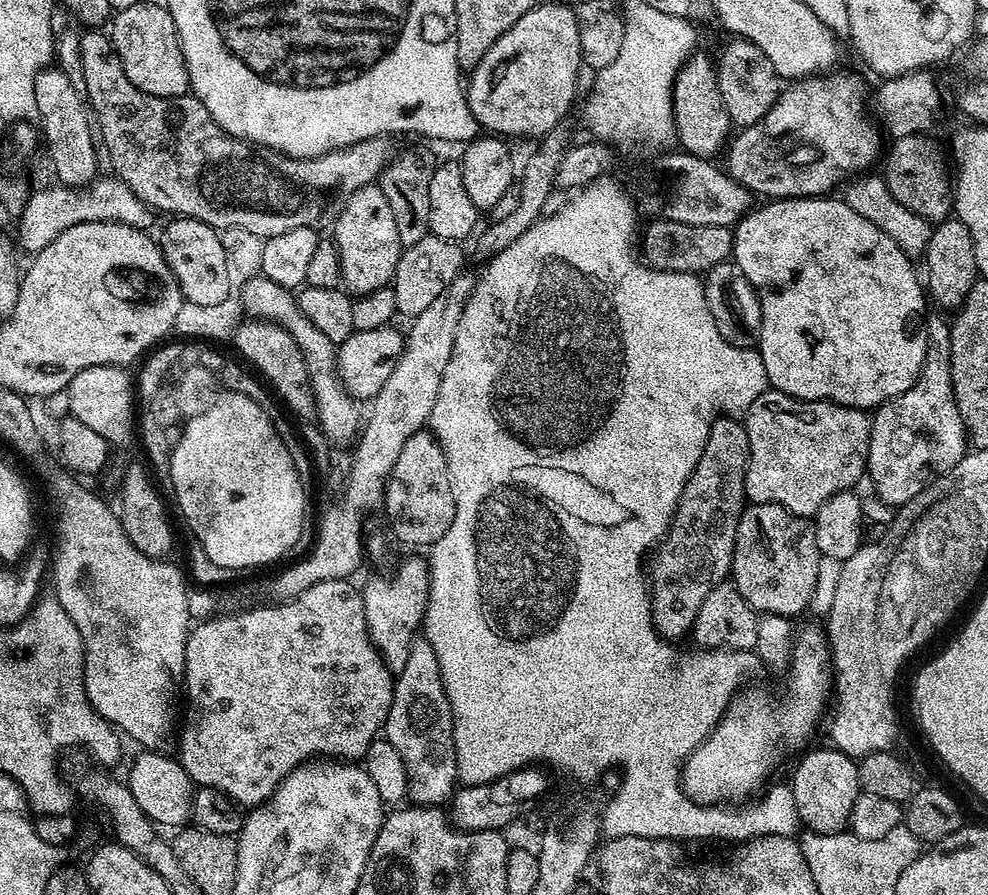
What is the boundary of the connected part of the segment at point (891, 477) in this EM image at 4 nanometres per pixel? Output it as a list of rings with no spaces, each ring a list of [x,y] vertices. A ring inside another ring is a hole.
[[[929,315],[926,320],[928,345],[924,368],[918,374],[914,386],[893,400],[888,400],[875,409],[871,417],[870,450],[868,451],[867,479],[872,479],[874,495],[883,503],[899,506],[910,502],[914,494],[933,483],[935,476],[943,472],[951,473],[958,466],[960,459],[969,451],[970,441],[968,431],[964,429],[964,419],[958,410],[958,402],[954,398],[954,382],[952,381],[952,367],[950,366],[950,342],[952,330],[949,321],[940,316]]]

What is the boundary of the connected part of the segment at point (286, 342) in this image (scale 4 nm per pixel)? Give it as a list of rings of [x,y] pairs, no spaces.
[[[248,318],[238,324],[230,340],[232,344],[236,343],[237,350],[241,352],[239,355],[267,381],[271,391],[283,401],[286,408],[288,403],[287,411],[293,417],[294,415],[311,417],[315,413],[316,399],[312,393],[312,384],[308,380],[302,350],[298,350],[298,342],[294,342],[294,338],[285,328],[272,324],[269,320]]]

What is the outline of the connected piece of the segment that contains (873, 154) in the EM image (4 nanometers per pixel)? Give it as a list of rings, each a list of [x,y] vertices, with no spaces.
[[[832,72],[829,74],[817,74],[813,77],[805,77],[802,80],[789,83],[787,87],[780,93],[780,97],[776,100],[776,104],[762,119],[758,122],[754,122],[754,126],[749,128],[739,129],[731,137],[730,143],[726,148],[726,157],[728,156],[728,164],[726,163],[726,171],[730,178],[736,180],[742,186],[746,186],[749,192],[755,194],[760,198],[787,198],[789,196],[802,197],[802,196],[821,196],[831,193],[832,188],[842,182],[845,183],[849,178],[855,177],[864,171],[867,171],[884,150],[882,146],[881,131],[877,130],[873,122],[868,118],[864,106],[862,104],[862,84],[861,82],[848,75],[838,74],[839,72]]]

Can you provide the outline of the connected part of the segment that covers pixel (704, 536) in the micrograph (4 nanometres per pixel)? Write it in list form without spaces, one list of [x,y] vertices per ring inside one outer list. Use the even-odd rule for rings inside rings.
[[[724,414],[713,420],[702,458],[698,458],[698,466],[694,466],[682,490],[676,517],[646,564],[646,579],[652,594],[652,621],[657,634],[669,642],[677,642],[691,633],[698,610],[702,610],[702,602],[706,602],[706,594],[710,594],[714,586],[725,583],[732,571],[736,531],[746,507],[744,475],[748,469],[748,435],[739,419],[731,420],[728,416],[731,415]]]

